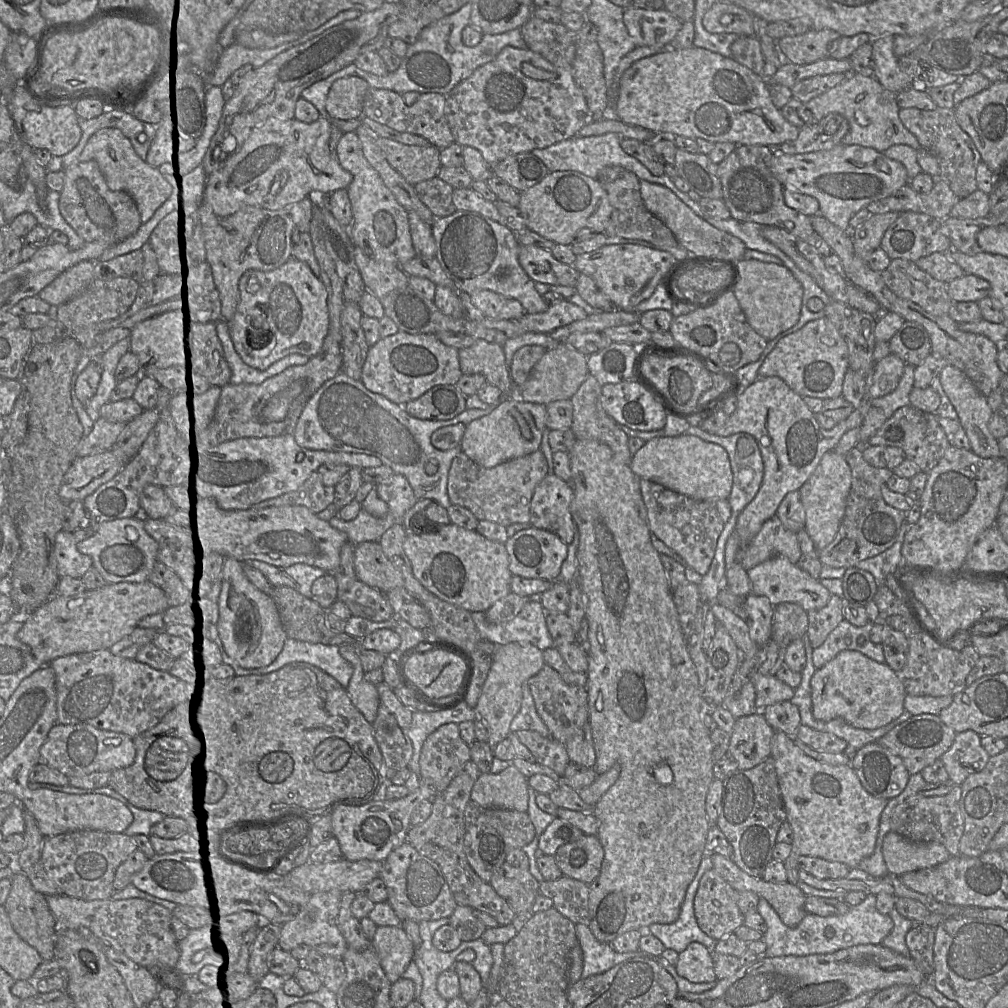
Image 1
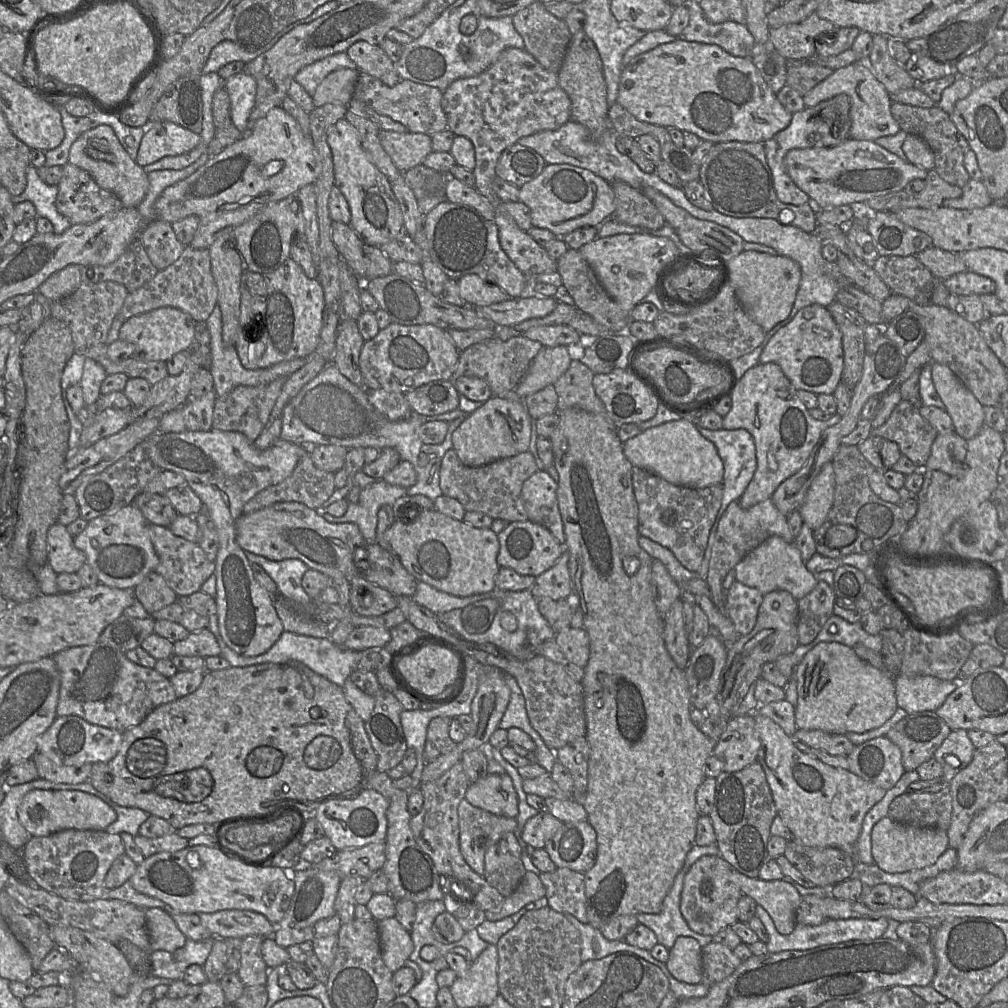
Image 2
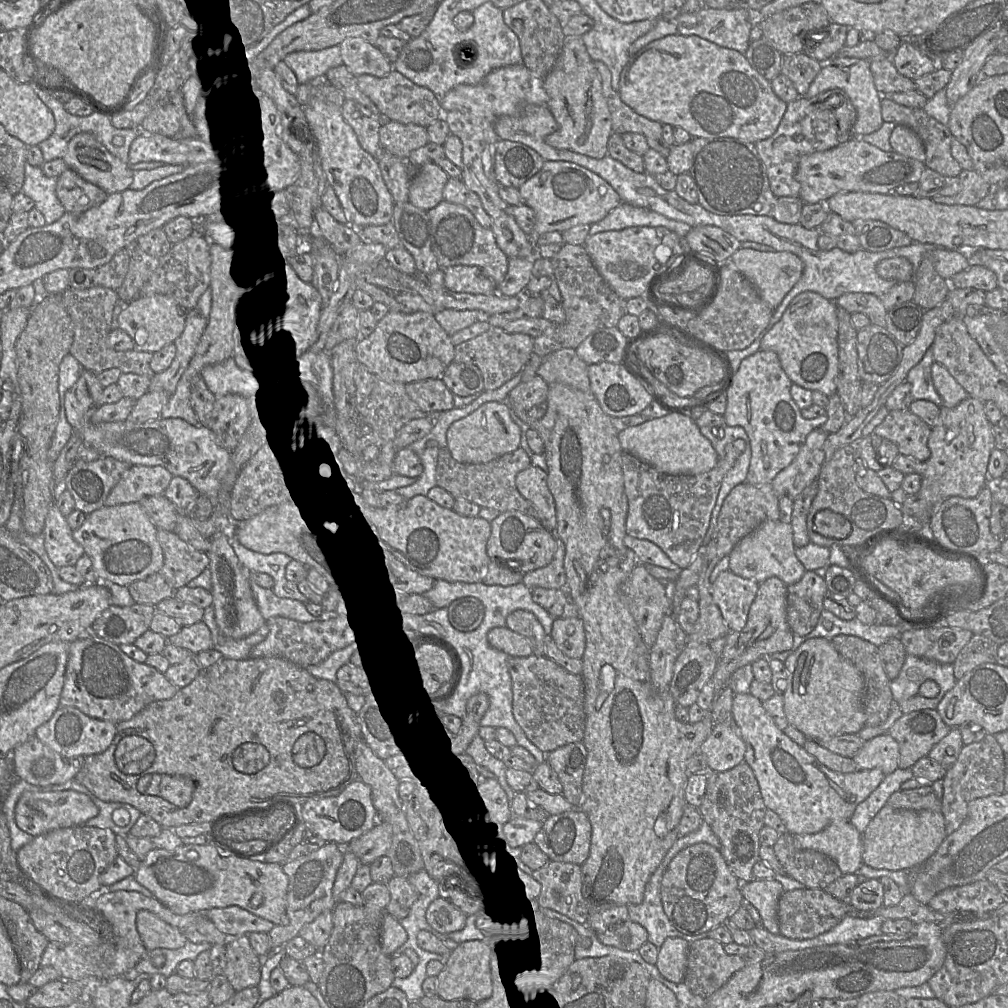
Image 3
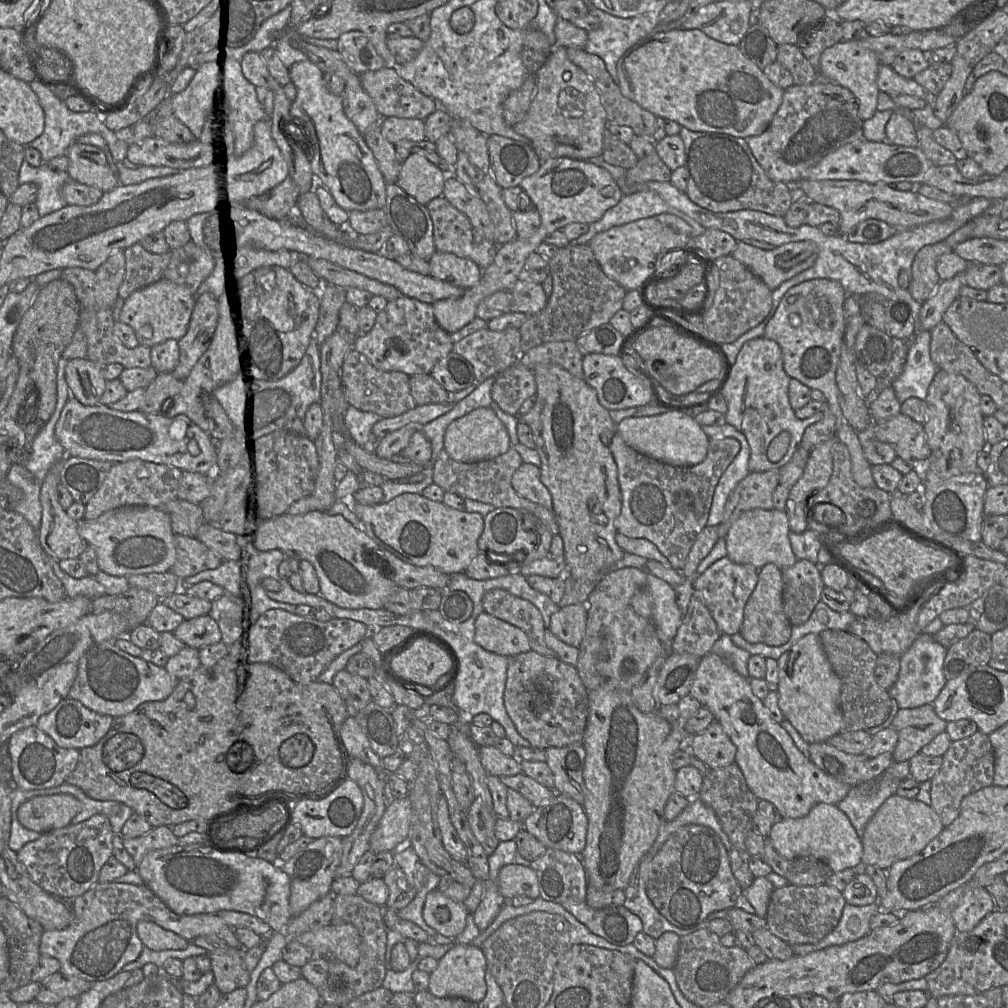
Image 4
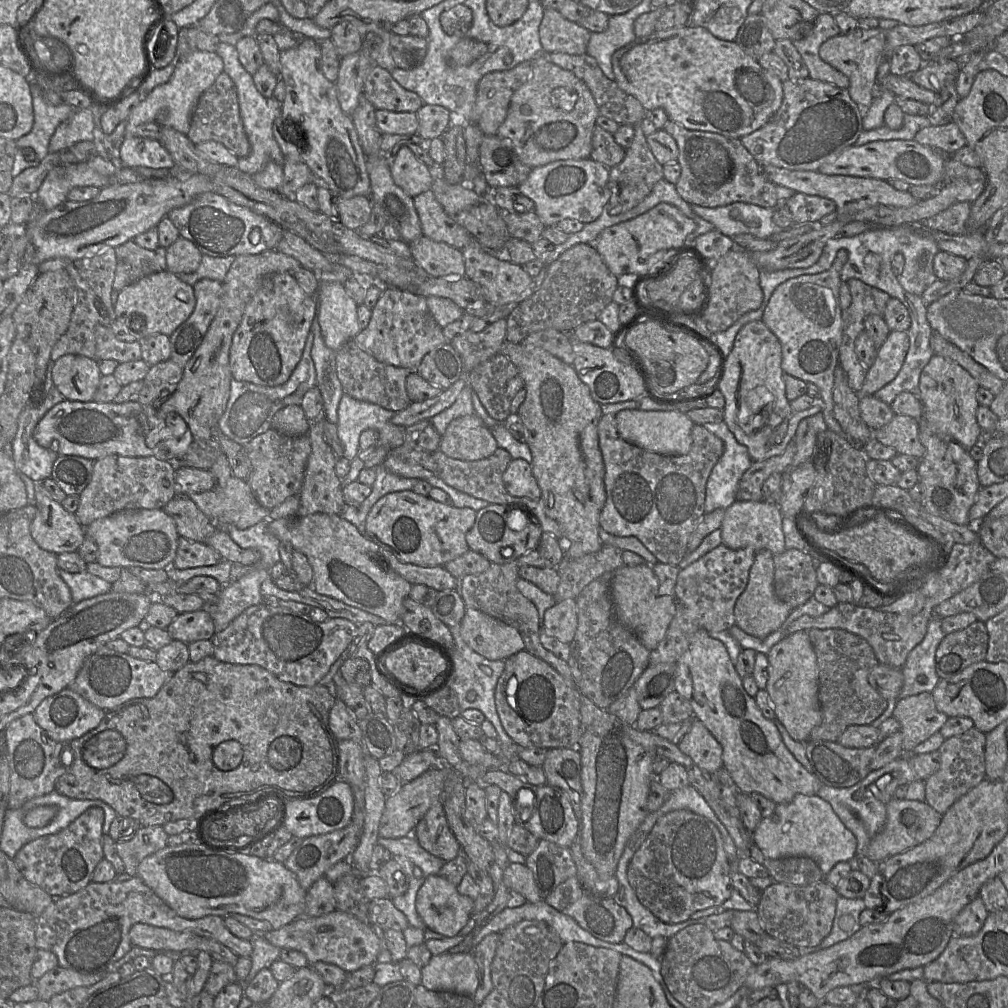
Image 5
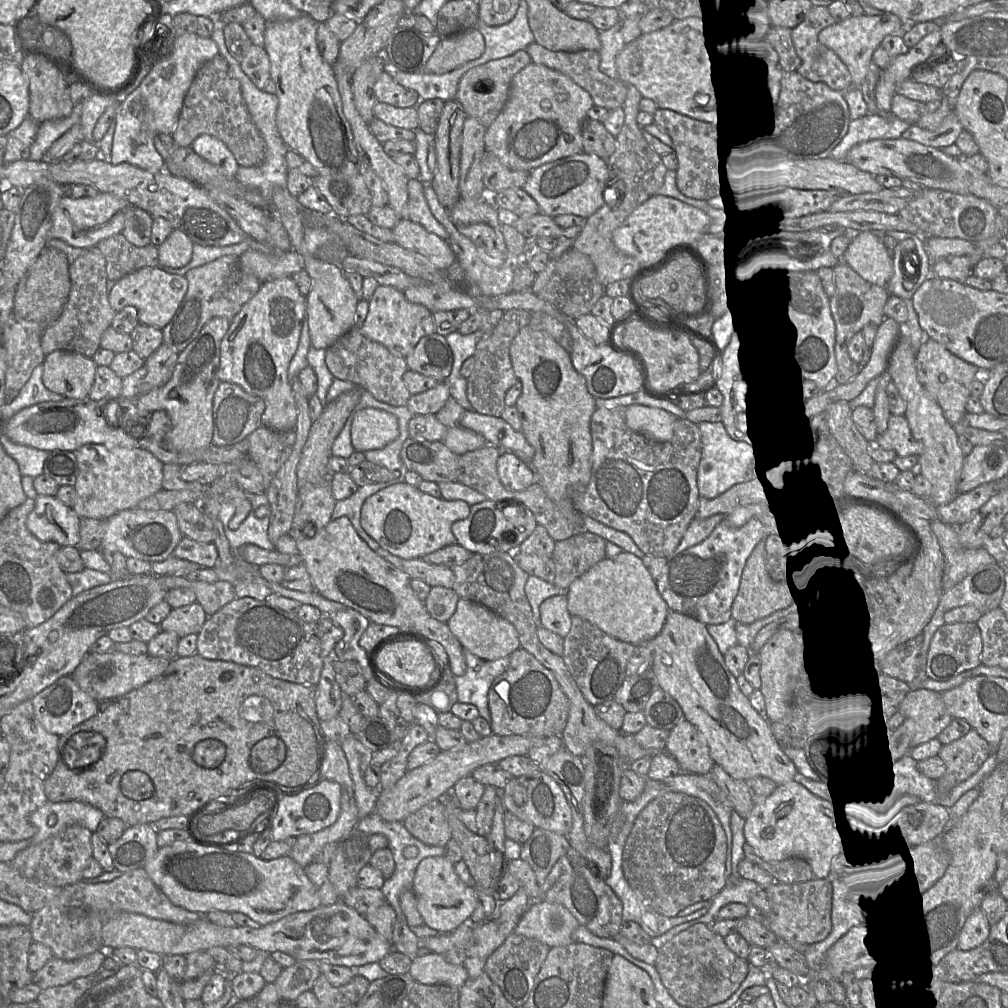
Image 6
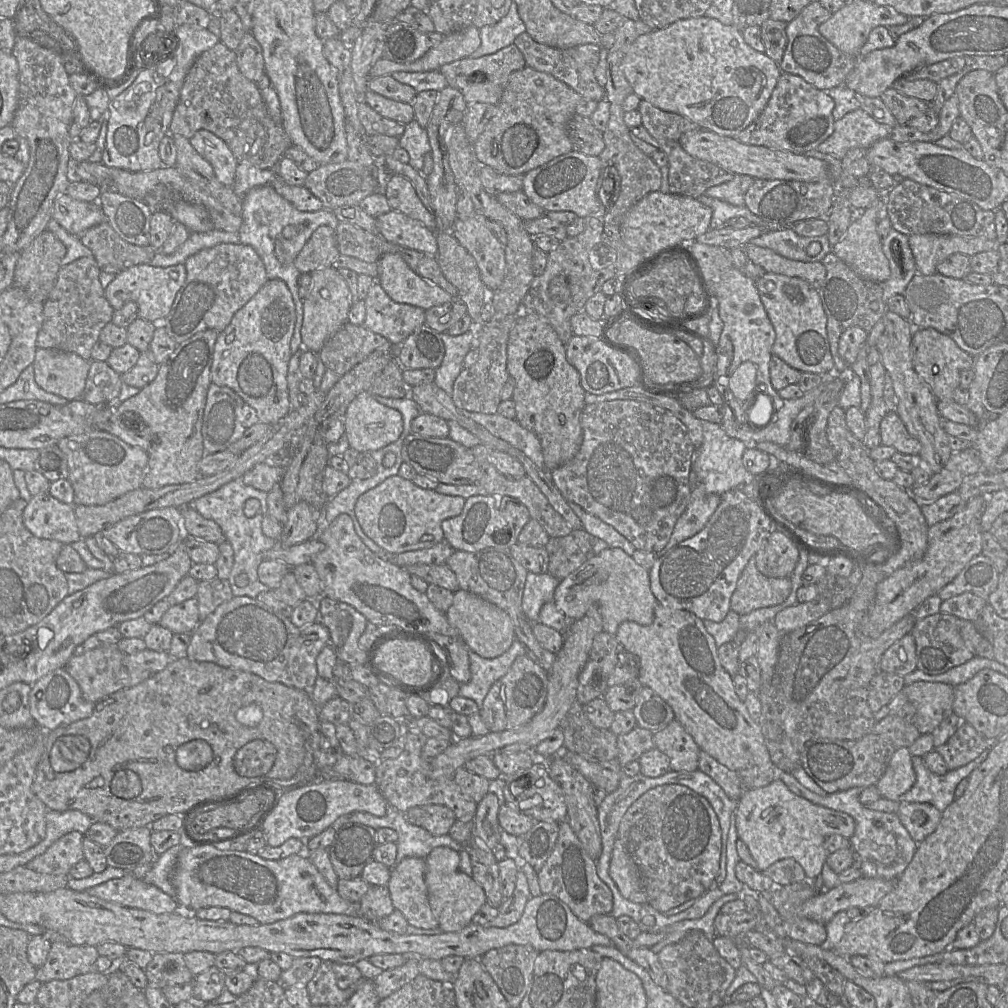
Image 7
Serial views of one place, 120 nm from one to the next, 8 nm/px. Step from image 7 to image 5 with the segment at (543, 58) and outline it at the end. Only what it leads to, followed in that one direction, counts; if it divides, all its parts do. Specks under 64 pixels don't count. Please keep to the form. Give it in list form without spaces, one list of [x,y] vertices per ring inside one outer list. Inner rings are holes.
[[[544,53],[544,56],[553,64],[575,74],[576,77],[587,85],[601,115],[615,121],[619,125],[627,124],[632,126],[638,123],[640,124],[647,116],[647,111],[634,96],[624,92],[619,88],[616,81],[610,80],[605,76],[594,57],[587,55],[586,53],[583,55]]]

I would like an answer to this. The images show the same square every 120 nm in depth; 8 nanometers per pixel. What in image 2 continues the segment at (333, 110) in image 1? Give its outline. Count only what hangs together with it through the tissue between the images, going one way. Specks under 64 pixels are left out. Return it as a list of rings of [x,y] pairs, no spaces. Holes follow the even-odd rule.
[[[343,68],[328,74],[312,95],[314,106],[321,107],[327,103],[348,106],[354,96],[359,73],[358,70]]]

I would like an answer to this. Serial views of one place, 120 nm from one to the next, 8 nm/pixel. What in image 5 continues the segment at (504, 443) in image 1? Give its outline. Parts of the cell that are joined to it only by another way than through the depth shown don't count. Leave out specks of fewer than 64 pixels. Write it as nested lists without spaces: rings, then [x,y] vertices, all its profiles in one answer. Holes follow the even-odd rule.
[[[476,414],[451,421],[439,446],[447,456],[465,461],[487,458],[497,448],[490,428]]]

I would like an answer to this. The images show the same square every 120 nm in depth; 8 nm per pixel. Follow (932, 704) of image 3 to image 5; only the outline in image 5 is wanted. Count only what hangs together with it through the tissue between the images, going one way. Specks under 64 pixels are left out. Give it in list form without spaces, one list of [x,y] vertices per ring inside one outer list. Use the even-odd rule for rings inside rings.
[[[932,618],[923,640],[908,654],[903,667],[903,686],[899,699],[917,695],[922,692],[932,693],[940,678],[936,673],[935,654],[938,645],[944,637],[941,628],[941,618]]]

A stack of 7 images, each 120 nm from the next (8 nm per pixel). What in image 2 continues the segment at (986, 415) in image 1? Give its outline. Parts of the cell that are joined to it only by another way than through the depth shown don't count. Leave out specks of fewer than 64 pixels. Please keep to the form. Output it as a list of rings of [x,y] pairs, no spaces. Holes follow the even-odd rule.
[[[932,362],[932,380],[939,397],[945,405],[945,411],[953,421],[955,432],[964,439],[975,437],[985,425],[984,406],[946,365]]]

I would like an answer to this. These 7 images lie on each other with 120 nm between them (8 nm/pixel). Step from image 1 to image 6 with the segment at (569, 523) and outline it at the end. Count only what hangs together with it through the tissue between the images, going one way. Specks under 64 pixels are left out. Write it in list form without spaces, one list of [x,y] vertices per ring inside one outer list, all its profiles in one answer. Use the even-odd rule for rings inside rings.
[[[502,452],[497,461],[497,472],[503,486],[510,491],[523,491],[535,482],[530,464],[512,452]]]

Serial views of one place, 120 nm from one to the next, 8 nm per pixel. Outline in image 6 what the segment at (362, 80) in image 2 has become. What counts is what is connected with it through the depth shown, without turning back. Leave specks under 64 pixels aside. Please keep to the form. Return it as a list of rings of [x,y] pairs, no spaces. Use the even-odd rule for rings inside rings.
[[[383,71],[373,87],[378,102],[398,108],[417,107],[420,102],[419,94],[398,84],[392,75]]]

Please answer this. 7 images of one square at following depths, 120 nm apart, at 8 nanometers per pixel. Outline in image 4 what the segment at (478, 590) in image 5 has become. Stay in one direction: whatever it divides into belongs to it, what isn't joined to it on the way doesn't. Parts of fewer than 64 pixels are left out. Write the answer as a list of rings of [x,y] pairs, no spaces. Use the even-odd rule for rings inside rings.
[[[492,589],[483,595],[482,604],[486,613],[520,628],[528,636],[532,651],[545,657],[557,657],[545,643],[542,615],[530,601],[503,589]]]

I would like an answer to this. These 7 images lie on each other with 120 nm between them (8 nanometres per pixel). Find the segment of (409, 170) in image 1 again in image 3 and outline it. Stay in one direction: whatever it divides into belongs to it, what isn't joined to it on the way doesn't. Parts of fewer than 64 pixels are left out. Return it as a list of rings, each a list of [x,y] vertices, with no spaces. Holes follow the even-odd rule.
[[[383,121],[379,130],[379,141],[384,150],[407,160],[410,153],[429,143],[425,127]]]

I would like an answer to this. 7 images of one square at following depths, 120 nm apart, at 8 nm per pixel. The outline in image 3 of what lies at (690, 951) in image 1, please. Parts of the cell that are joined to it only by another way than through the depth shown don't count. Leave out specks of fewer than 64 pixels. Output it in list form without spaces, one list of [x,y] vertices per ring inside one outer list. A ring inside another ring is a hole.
[[[668,937],[659,947],[655,963],[660,973],[673,982],[683,982],[690,943],[680,937]]]

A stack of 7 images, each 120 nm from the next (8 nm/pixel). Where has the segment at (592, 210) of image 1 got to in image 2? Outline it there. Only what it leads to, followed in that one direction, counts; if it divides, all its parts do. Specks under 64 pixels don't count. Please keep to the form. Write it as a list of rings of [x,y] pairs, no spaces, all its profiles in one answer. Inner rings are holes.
[[[546,164],[536,178],[519,188],[519,201],[529,207],[533,227],[548,229],[557,238],[584,226],[599,227],[615,210],[611,184],[587,169],[570,164]]]

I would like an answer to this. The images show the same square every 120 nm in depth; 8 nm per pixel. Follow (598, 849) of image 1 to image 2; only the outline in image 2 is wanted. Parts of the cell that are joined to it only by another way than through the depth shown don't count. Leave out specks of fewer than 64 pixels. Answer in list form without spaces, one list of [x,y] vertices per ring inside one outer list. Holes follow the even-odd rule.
[[[588,820],[563,823],[544,849],[557,867],[585,874],[596,862],[596,831]]]

